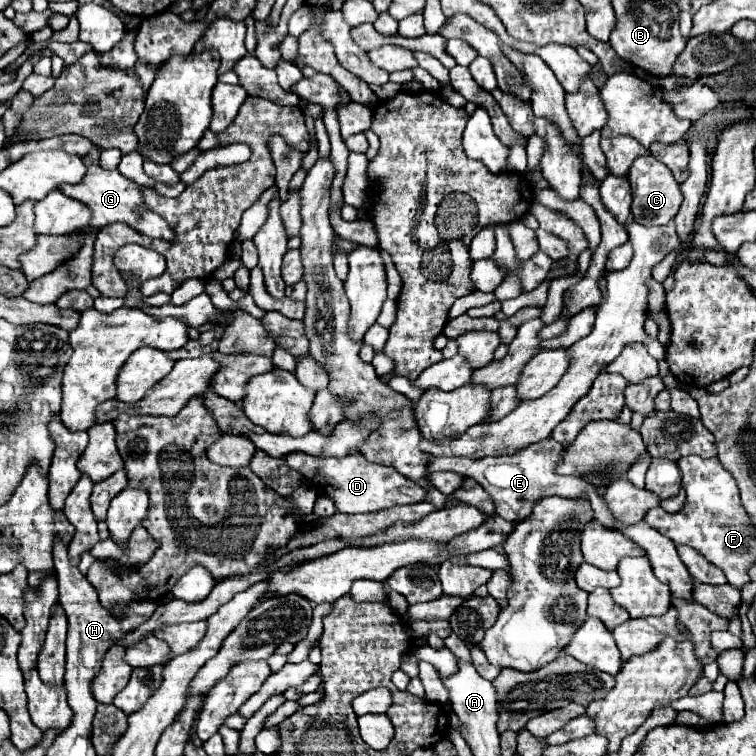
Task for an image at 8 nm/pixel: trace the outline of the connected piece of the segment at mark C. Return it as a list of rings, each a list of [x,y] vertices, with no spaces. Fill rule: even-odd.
[[[646,154],[646,156],[634,160],[634,164],[628,172],[628,180],[632,184],[632,198],[634,198],[632,200],[632,218],[636,222],[640,222],[644,226],[662,226],[662,224],[668,224],[676,216],[676,212],[684,200],[684,196],[680,192],[680,184],[674,180],[672,172],[662,162],[658,162],[652,154]]]

